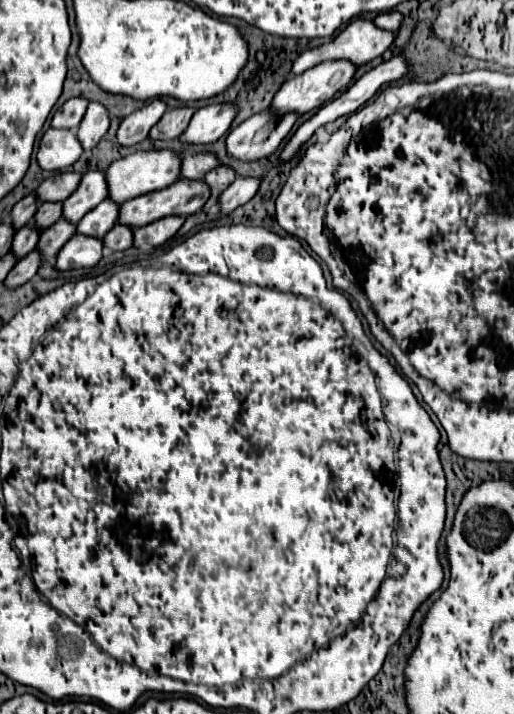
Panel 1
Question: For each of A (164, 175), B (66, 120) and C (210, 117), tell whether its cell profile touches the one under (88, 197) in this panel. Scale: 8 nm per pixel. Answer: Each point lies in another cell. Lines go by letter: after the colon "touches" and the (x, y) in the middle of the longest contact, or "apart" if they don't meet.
A: touches (105, 185)
B: apart
C: apart

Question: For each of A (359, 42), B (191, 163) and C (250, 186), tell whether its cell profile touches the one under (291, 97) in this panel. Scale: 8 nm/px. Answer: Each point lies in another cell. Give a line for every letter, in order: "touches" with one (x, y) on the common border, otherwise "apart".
A: touches (323, 63)
B: apart
C: apart

